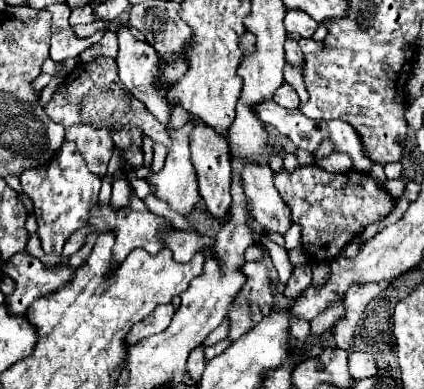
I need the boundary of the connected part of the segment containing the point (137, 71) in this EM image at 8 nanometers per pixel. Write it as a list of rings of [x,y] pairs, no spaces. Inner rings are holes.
[[[127,23],[119,25],[117,29],[117,39],[119,39],[119,55],[117,55],[117,67],[119,67],[119,79],[121,83],[127,87],[127,91],[137,97],[139,101],[143,101],[147,105],[147,109],[167,127],[181,127],[183,123],[187,123],[191,117],[179,109],[179,107],[171,107],[165,99],[165,93],[157,91],[159,87],[165,89],[167,87],[167,81],[159,81],[159,59],[157,59],[157,53],[155,49],[151,49],[151,45],[147,45],[147,41],[139,41],[133,33],[131,33],[131,27]]]

